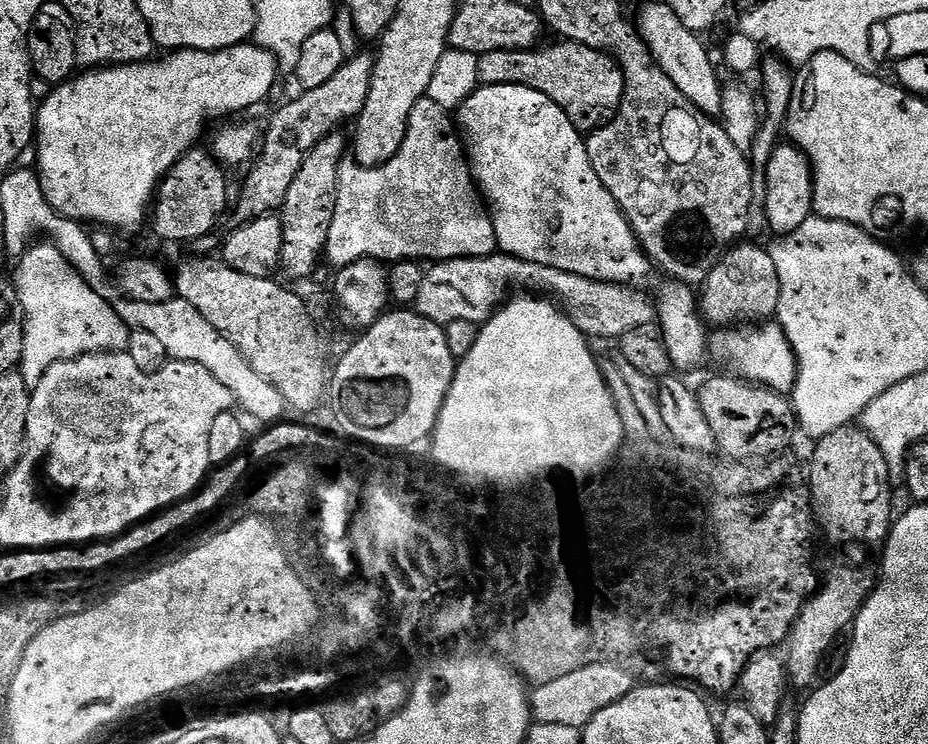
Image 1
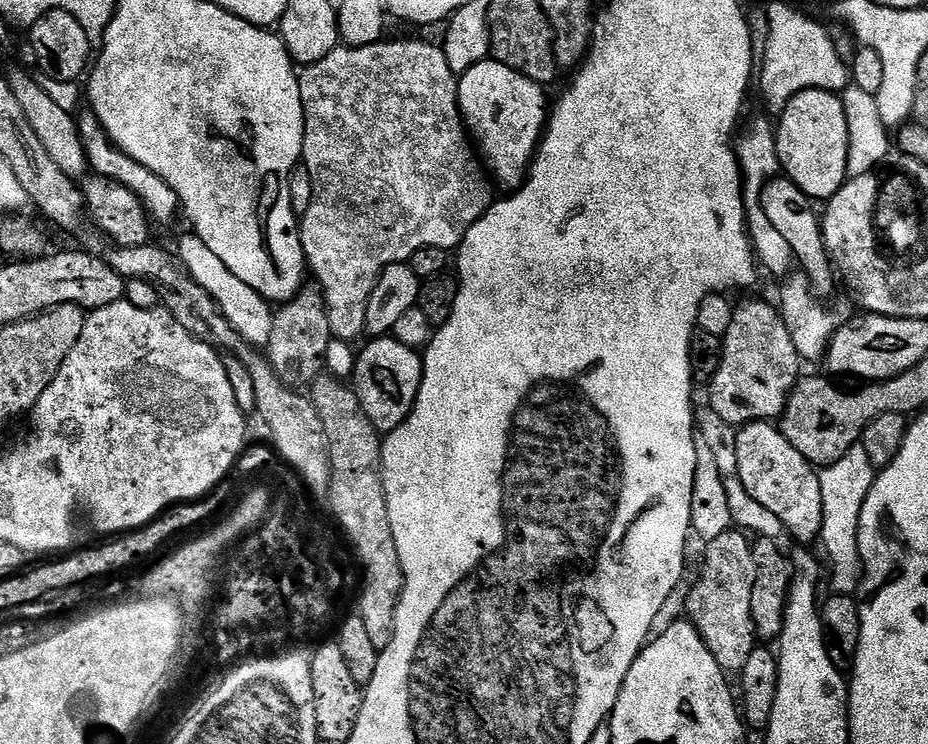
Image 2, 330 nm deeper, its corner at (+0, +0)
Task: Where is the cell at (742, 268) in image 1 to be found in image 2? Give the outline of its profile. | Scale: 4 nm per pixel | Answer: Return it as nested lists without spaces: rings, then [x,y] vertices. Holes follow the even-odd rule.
[[[748,300],[745,304],[735,305],[730,318],[730,330],[722,338],[724,353],[718,366],[718,374],[714,374],[712,383],[707,385],[707,403],[716,411],[722,420],[733,426],[743,426],[756,421],[775,421],[784,415],[784,407],[788,404],[788,396],[796,388],[796,381],[802,375],[802,361],[794,346],[794,338],[786,326],[784,317],[775,307],[772,308],[764,300]]]

